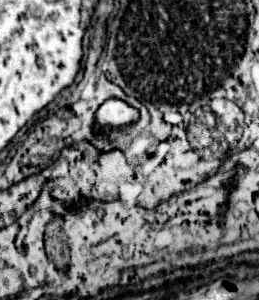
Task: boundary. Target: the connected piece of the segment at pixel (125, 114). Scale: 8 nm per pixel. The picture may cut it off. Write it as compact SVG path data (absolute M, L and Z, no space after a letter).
M110 97L94 113L92 131L94 133L100 133L102 129L118 131L118 129L124 129L126 125L136 123L138 119L140 119L138 109L134 109L132 105L128 105L126 101L118 99L118 97Z

